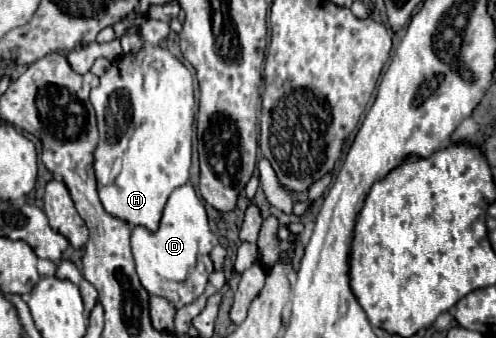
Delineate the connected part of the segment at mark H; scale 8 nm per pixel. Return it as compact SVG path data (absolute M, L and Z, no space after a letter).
M163 47L127 53L109 65L101 85L91 91L91 103L101 135L95 151L101 203L107 213L155 231L167 197L189 179L195 119L191 71Z

